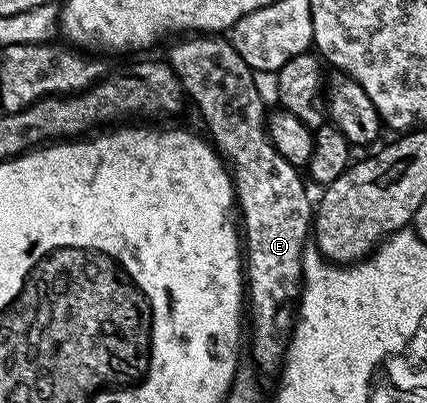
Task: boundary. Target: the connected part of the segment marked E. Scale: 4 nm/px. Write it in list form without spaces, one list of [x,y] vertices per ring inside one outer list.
[[[188,35],[177,41],[180,42],[166,54],[168,66],[178,75],[181,90],[187,96],[189,93],[193,103],[200,108],[204,125],[208,128],[207,136],[230,166],[234,178],[238,217],[246,242],[246,297],[250,302],[250,313],[252,309],[252,357],[258,368],[275,370],[284,360],[294,324],[294,306],[304,280],[304,251],[314,229],[314,201],[308,198],[301,170],[284,159],[269,141],[266,110],[256,86],[254,70],[238,51],[234,51],[231,40],[220,35]]]

